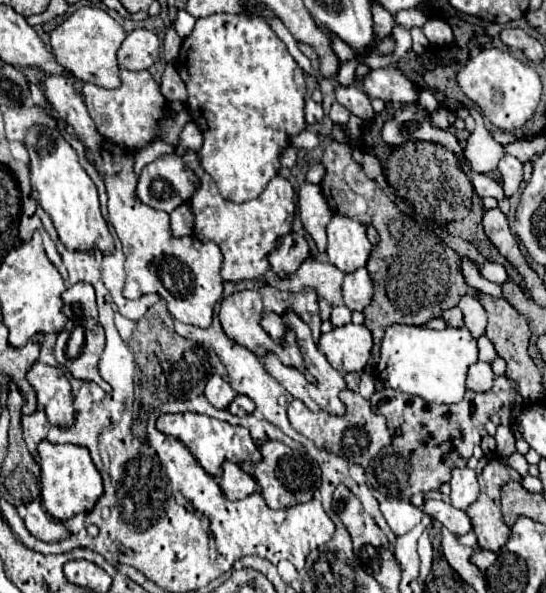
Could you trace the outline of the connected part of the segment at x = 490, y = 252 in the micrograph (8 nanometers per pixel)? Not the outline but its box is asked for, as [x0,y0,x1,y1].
[446,195,522,285]

